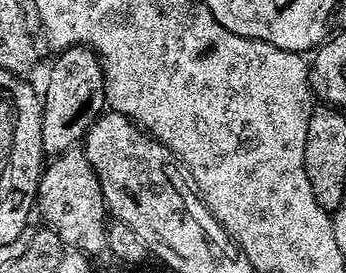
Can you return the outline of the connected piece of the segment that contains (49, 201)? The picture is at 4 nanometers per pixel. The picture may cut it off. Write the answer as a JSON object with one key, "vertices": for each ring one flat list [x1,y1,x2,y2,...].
{"vertices":[[73,147,53,156,42,170,40,180,40,207,45,228,63,236,63,246,67,250,81,251,88,257,102,253,106,246,106,220,108,212,101,187,88,163,85,152]]}

